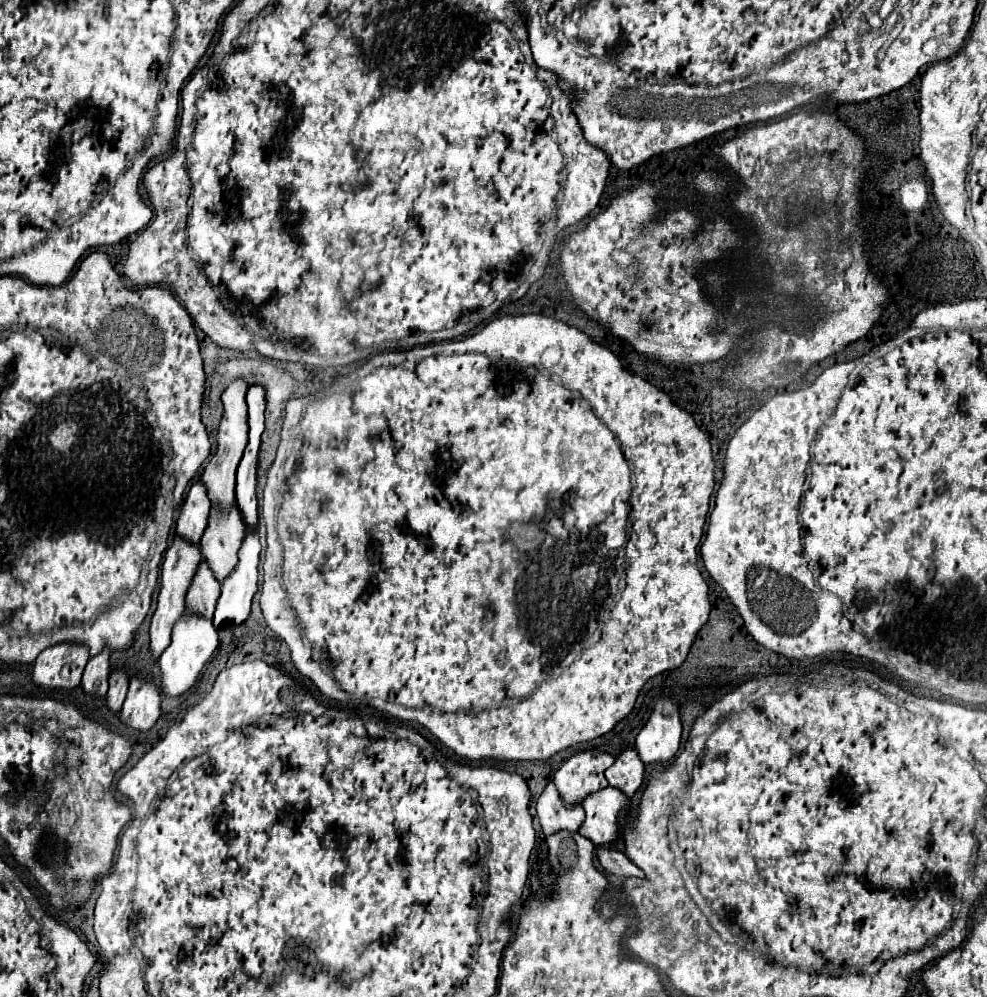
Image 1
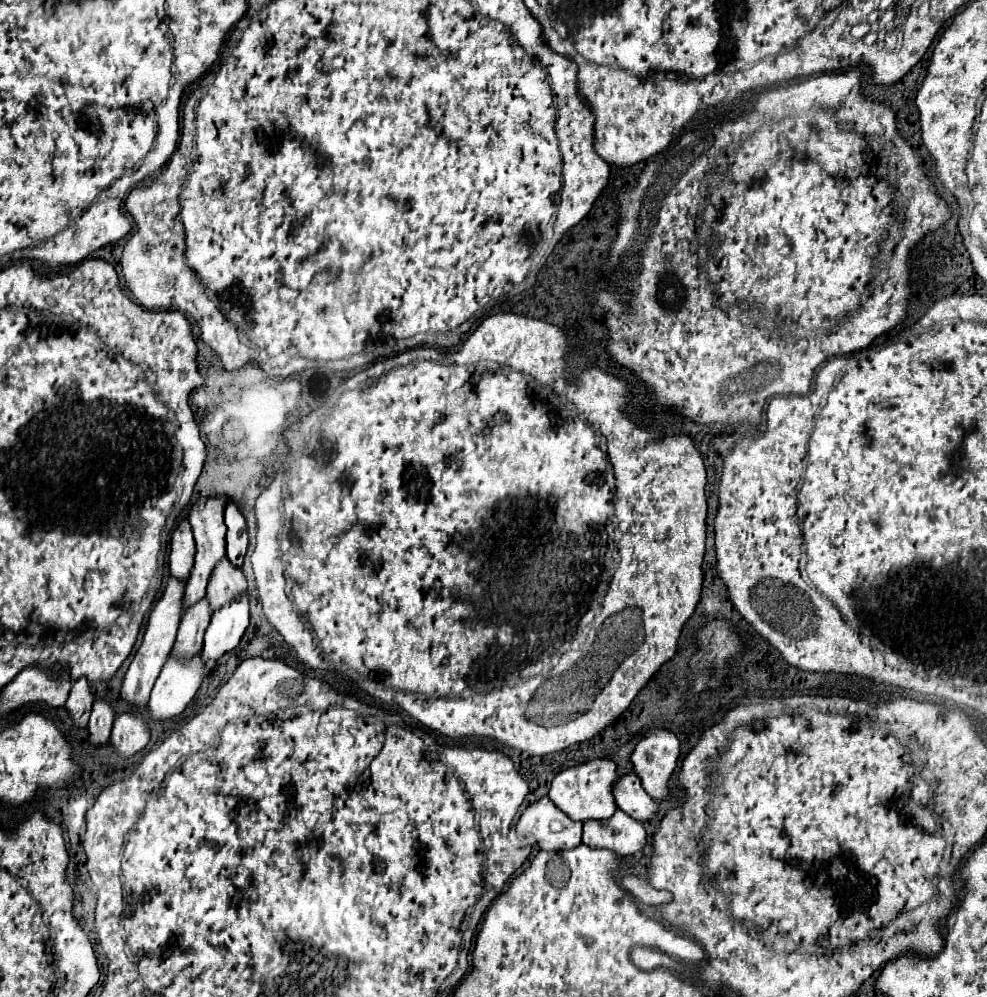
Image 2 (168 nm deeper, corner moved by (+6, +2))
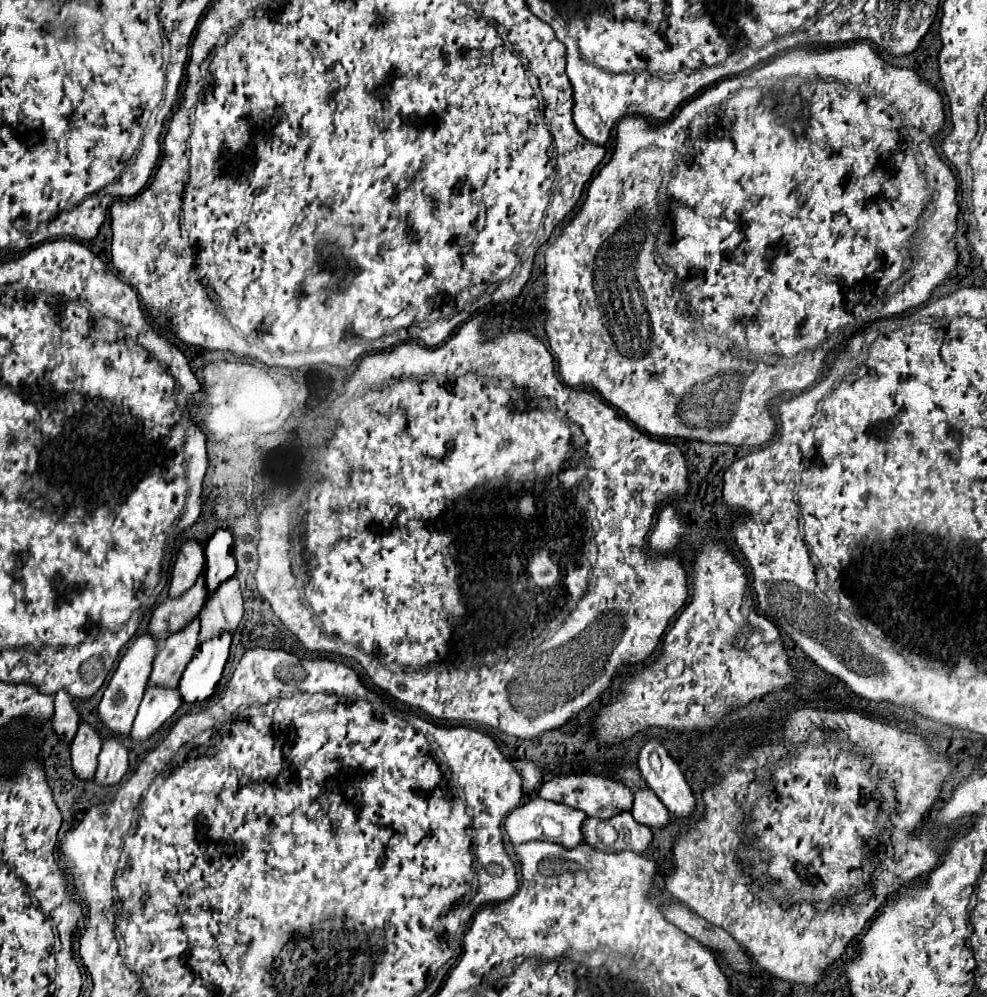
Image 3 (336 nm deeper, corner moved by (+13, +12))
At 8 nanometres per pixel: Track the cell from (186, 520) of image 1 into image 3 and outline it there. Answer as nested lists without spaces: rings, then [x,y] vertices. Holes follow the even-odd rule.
[[[185,540],[177,552],[175,566],[171,570],[171,582],[169,582],[169,596],[181,596],[187,588],[193,586],[199,572],[203,570],[205,556],[203,546],[197,540]]]

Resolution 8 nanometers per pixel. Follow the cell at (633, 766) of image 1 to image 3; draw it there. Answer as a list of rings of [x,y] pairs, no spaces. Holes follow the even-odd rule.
[[[643,788],[633,794],[633,808],[631,808],[633,818],[639,824],[645,826],[665,826],[669,820],[669,810],[665,804],[655,796],[655,792]]]

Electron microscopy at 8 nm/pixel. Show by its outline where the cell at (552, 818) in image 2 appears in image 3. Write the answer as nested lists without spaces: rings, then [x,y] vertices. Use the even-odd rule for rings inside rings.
[[[539,796],[529,800],[523,806],[517,806],[505,820],[505,830],[511,838],[511,842],[517,844],[525,844],[531,840],[553,840],[557,844],[563,844],[567,848],[575,848],[577,844],[583,842],[583,834],[581,834],[581,824],[585,820],[585,812],[577,812],[575,808],[569,808],[565,804],[557,804],[557,802],[549,802],[549,800],[541,800]]]

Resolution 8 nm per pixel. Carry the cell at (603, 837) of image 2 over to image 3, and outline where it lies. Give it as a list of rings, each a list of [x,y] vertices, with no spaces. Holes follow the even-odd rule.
[[[619,812],[609,820],[585,818],[583,832],[585,840],[593,848],[605,852],[621,852],[621,850],[643,852],[653,838],[651,828],[637,824],[637,820],[631,818],[631,812]]]

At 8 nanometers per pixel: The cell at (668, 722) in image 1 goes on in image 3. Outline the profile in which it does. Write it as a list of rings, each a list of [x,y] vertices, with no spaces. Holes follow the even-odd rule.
[[[659,740],[645,742],[645,746],[639,750],[637,766],[647,786],[659,796],[669,812],[675,816],[691,814],[695,808],[695,798],[677,762]]]

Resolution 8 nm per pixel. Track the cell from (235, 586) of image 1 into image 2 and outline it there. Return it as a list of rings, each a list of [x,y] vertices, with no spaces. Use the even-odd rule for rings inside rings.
[[[242,594],[228,606],[222,606],[218,612],[212,614],[212,622],[204,636],[204,648],[202,648],[202,662],[204,662],[204,674],[208,674],[218,660],[234,650],[240,644],[240,638],[244,636],[248,628],[248,594]]]

